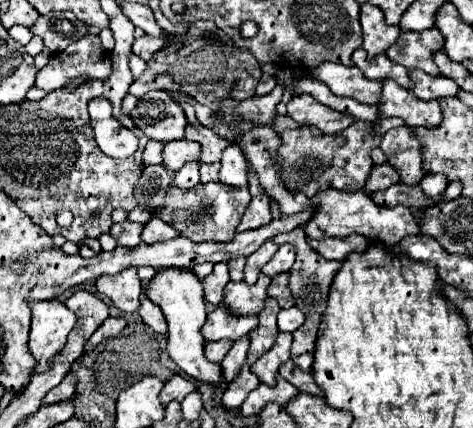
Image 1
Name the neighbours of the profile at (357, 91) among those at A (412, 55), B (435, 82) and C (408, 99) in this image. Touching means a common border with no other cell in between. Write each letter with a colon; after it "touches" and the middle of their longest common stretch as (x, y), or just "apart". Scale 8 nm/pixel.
A: apart
B: apart
C: touches (380, 92)

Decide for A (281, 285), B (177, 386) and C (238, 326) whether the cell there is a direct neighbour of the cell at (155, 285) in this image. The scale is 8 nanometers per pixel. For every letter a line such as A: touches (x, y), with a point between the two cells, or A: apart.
A: apart
B: touches (190, 378)
C: touches (202, 326)

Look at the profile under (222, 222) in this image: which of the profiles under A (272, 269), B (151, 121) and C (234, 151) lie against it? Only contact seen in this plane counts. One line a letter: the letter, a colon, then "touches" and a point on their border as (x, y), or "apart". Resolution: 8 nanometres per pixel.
A: apart
B: apart
C: touches (231, 185)

